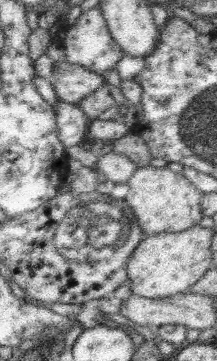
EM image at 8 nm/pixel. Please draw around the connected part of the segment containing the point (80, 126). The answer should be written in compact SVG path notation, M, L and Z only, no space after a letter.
M58 100L56 105L58 139L65 148L79 145L88 129L88 116L76 104Z

